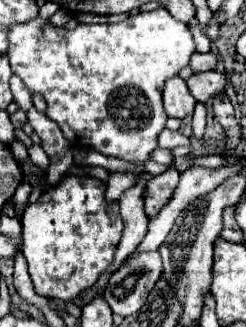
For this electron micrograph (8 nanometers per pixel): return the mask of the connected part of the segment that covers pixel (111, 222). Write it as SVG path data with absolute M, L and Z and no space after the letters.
M63 176L57 186L49 188L39 196L37 202L25 208L21 218L23 224L23 256L29 264L29 274L35 286L35 292L47 298L61 298L65 302L73 300L81 292L89 290L101 272L105 272L115 258L115 248L123 234L123 220L119 216L119 204L113 204L105 198L107 186L91 176Z

